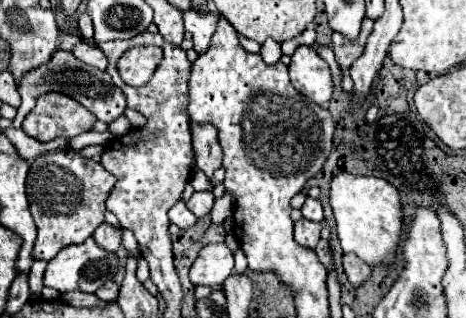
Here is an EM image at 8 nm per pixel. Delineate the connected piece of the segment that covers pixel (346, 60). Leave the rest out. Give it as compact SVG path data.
M364 17L360 35L358 35L354 41L350 41L348 37L342 37L342 33L334 33L334 35L332 35L332 49L334 49L336 61L340 63L340 67L342 67L342 71L344 71L342 89L344 89L346 93L352 91L352 79L350 79L350 75L348 75L348 69L350 69L350 65L362 55L362 49L366 47L366 39L368 39L368 35L372 33L372 25L374 25L374 21L370 21L370 17Z

